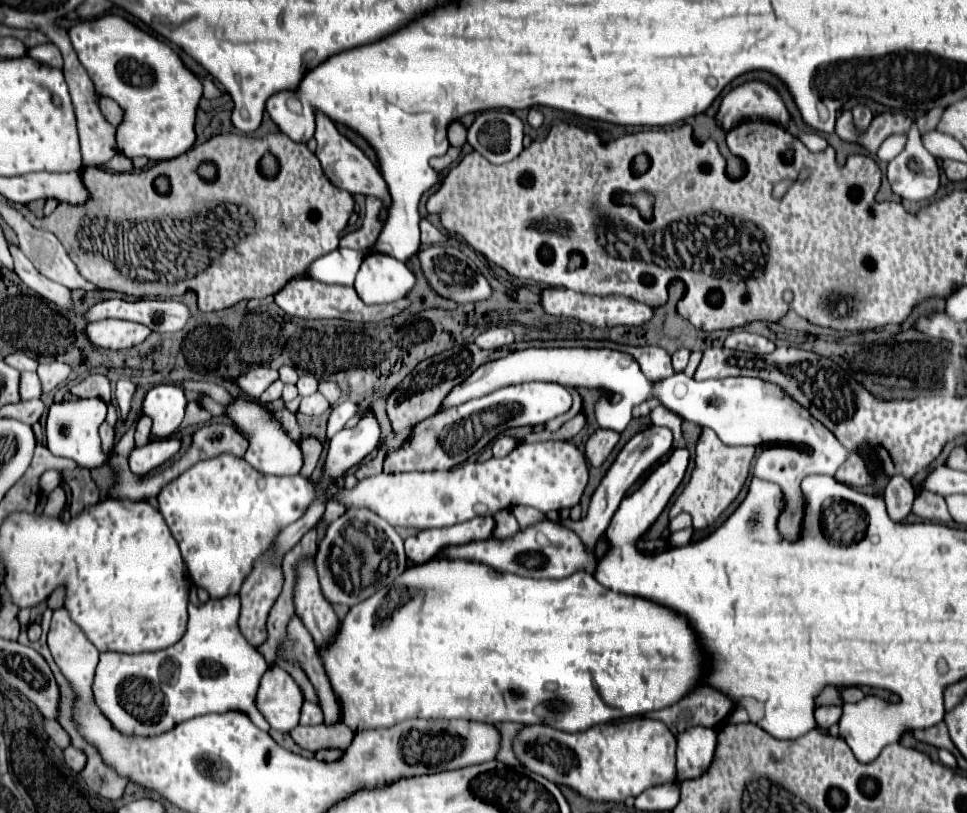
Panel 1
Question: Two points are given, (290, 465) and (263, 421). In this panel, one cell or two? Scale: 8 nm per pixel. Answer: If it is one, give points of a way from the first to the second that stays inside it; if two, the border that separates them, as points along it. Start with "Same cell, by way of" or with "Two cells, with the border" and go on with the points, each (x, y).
Same cell, by way of (270, 444)

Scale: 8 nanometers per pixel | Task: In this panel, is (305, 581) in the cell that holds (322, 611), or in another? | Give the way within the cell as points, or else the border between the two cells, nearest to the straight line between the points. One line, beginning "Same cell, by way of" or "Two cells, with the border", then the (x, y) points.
Same cell, by way of (320, 603), (309, 598)

